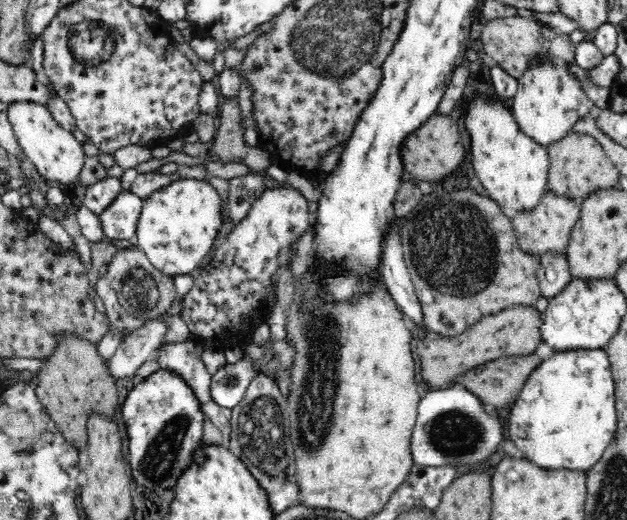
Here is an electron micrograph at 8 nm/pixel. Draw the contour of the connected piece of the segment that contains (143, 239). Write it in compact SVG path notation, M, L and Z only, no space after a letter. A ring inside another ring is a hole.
M193 178L172 180L153 190L144 199L136 222L136 246L155 267L154 271L170 277L178 274L196 275L219 233L220 200L209 183Z

